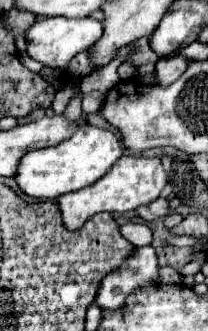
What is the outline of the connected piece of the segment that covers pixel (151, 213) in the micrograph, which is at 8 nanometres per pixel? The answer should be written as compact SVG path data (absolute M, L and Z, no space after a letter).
M156 198L148 206L140 206L140 210L136 210L136 214L146 222L152 222L156 218L164 218L168 212L170 212L170 208L168 208L168 200L166 198Z

